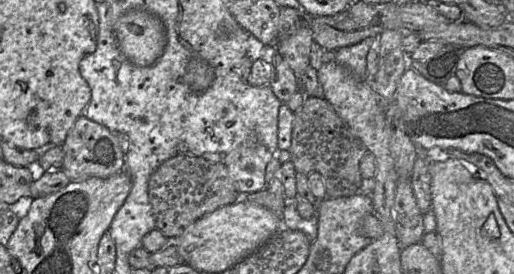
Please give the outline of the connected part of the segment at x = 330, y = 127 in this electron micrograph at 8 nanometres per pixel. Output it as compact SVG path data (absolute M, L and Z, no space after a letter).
M306 96L294 115L289 152L295 170L306 175L312 172L320 173L324 178L327 198L356 195L362 186L360 160L368 151L364 143L351 132L324 98Z

